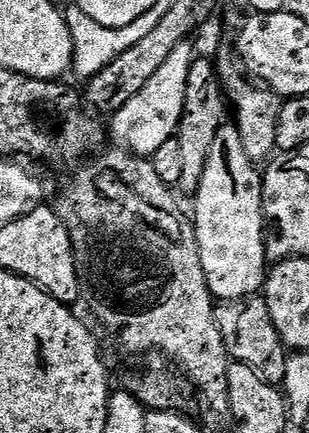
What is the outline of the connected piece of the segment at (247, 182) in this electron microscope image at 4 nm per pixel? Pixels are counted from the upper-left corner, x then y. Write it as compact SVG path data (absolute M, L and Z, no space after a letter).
M225 123L214 135L194 201L198 255L213 298L221 302L257 296L270 268L264 254L264 183L261 170L242 151L242 139L238 139L235 124Z

